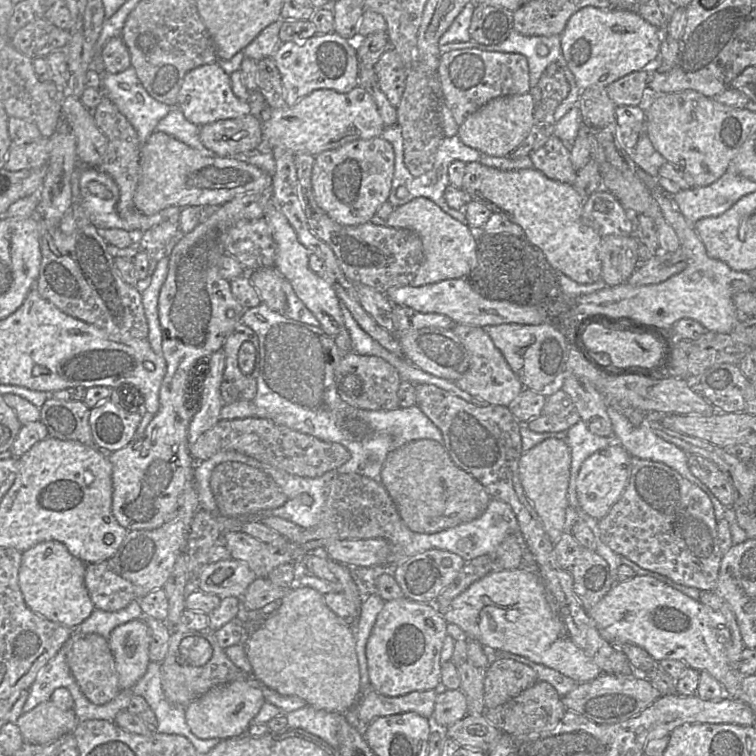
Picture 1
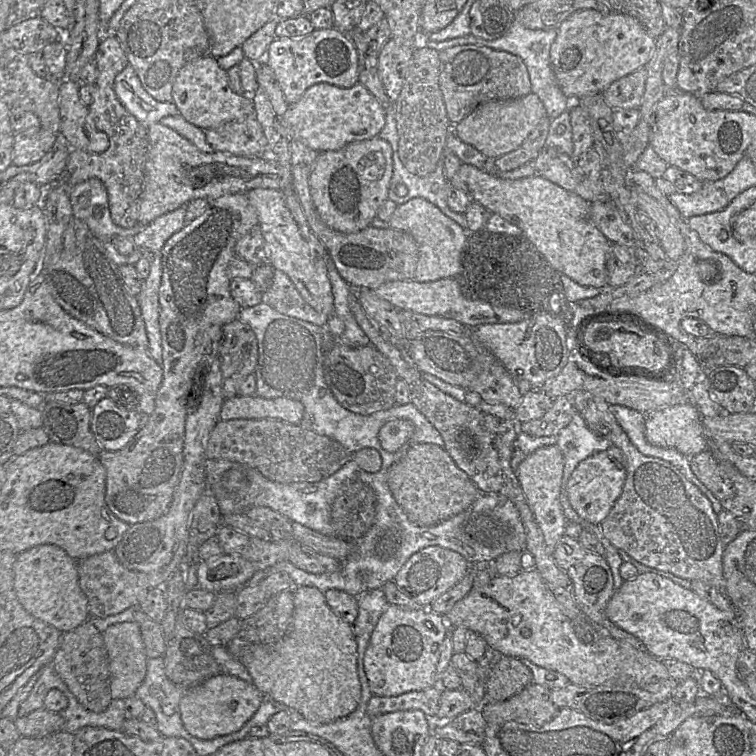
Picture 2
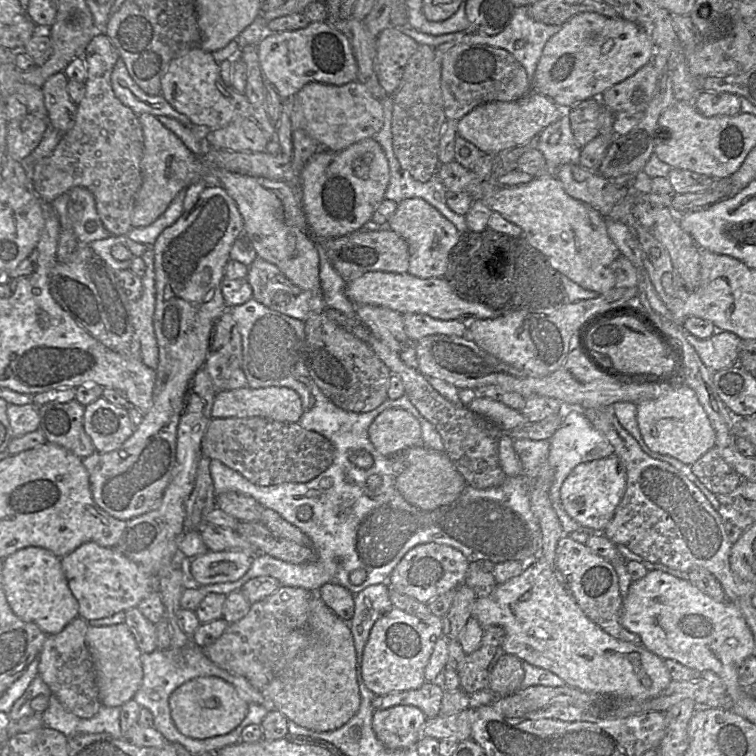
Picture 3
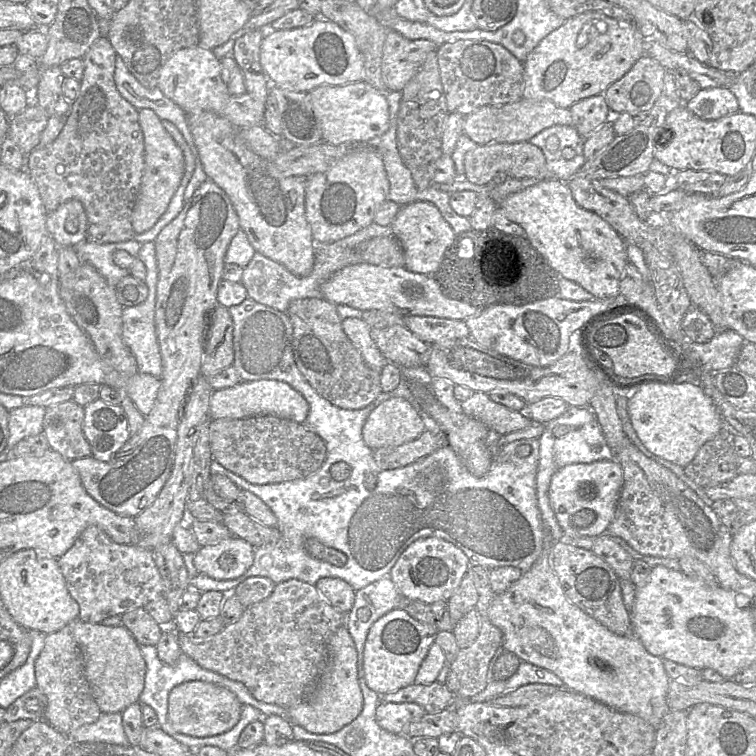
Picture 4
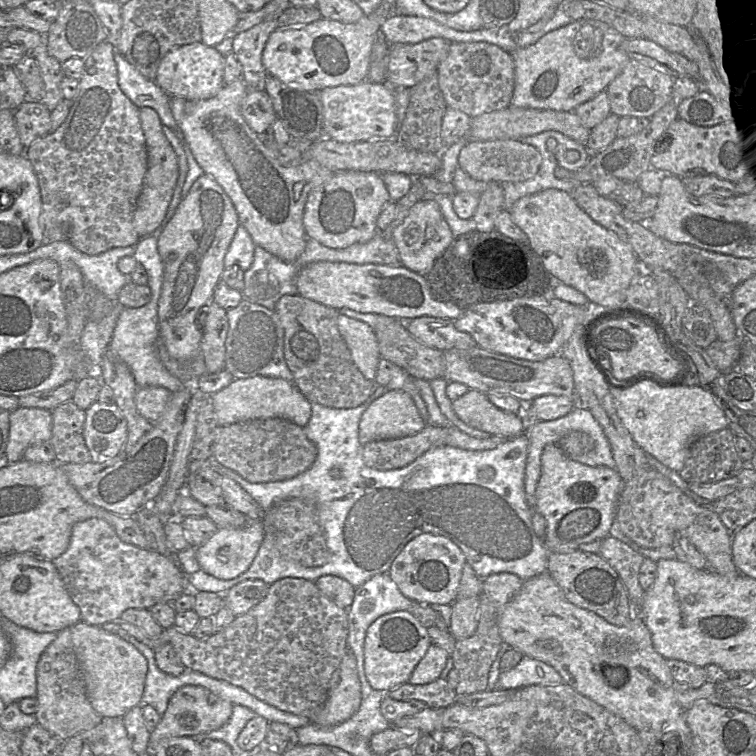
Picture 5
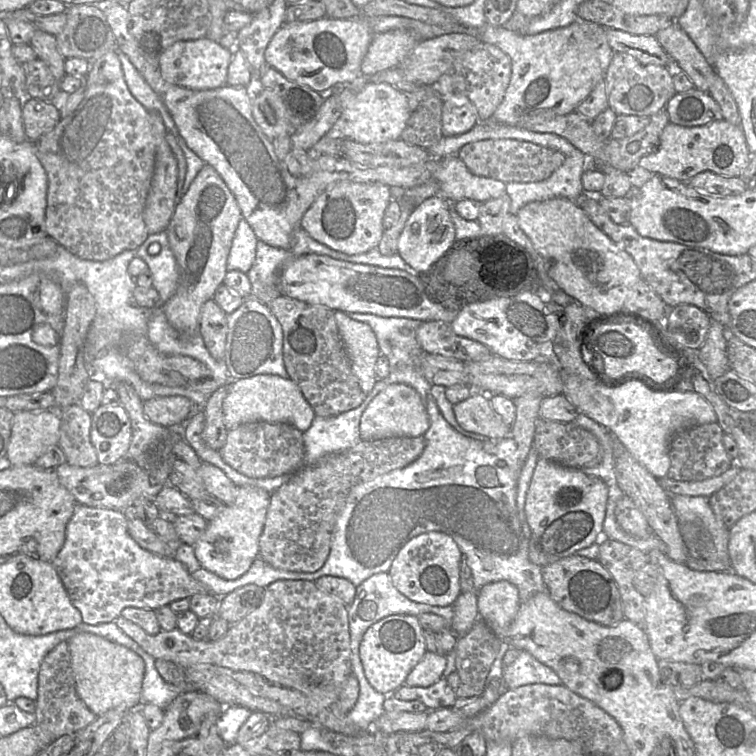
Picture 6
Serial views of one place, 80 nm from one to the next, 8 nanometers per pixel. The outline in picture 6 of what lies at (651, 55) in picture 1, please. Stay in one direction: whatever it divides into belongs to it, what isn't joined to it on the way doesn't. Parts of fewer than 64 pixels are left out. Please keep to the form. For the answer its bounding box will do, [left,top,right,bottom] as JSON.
[476,18,615,126]

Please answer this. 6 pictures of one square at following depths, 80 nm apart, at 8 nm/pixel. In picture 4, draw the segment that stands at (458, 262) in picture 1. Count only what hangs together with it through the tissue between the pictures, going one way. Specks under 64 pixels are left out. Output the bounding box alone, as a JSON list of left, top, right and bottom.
[390,200,456,275]

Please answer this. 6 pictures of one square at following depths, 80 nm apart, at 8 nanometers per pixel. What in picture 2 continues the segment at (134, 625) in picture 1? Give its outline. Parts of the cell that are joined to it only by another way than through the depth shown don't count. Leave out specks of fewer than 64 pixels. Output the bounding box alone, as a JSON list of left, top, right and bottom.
[102,622,147,699]

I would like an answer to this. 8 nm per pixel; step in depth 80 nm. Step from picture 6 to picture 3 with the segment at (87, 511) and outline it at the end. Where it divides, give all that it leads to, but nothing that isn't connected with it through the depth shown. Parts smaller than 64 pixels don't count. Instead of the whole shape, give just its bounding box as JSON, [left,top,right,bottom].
[61,542,158,622]

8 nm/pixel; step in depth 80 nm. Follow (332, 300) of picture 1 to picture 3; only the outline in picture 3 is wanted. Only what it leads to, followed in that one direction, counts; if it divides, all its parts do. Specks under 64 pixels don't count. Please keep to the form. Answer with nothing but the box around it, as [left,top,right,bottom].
[217,170,320,288]

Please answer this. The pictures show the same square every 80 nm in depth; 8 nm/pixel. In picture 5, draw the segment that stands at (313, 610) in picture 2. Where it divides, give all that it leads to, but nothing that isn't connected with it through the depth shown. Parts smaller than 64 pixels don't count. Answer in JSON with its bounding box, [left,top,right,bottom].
[310,651,361,726]

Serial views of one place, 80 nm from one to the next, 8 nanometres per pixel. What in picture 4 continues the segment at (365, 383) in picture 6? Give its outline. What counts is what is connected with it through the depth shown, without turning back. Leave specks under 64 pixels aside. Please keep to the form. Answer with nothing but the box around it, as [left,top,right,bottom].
[342,318,387,372]

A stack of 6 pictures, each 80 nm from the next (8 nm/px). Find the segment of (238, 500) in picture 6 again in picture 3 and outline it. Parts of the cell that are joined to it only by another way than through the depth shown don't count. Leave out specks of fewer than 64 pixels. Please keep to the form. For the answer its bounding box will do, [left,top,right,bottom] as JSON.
[191,551,254,586]

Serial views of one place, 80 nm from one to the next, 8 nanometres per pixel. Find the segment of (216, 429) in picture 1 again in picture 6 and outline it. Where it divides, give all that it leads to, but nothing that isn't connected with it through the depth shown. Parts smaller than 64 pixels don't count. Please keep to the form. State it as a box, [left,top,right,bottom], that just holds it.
[218,422,303,477]

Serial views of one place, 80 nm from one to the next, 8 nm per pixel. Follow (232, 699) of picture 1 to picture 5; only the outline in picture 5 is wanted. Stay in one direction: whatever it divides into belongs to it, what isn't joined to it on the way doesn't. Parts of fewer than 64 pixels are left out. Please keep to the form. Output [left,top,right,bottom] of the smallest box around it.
[149,685,233,751]

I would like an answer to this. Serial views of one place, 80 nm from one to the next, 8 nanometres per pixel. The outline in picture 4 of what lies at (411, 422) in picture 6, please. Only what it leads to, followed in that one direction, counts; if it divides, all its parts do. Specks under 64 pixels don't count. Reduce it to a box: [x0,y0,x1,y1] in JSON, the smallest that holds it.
[362,397,424,450]

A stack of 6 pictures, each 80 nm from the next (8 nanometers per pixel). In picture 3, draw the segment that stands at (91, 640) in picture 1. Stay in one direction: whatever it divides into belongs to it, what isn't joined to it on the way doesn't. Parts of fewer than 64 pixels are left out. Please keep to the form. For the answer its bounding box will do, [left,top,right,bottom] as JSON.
[38,616,100,719]

